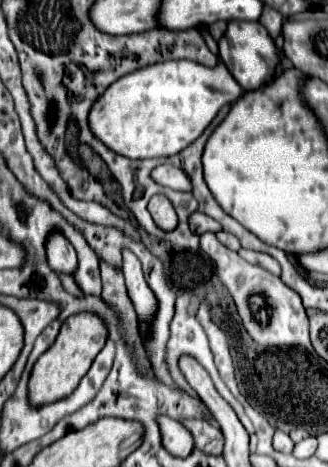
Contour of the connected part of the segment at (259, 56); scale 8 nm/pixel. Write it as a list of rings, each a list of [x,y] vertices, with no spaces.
[[[245,20],[229,22],[225,34],[217,44],[219,44],[219,56],[223,64],[229,68],[231,76],[241,84],[243,90],[257,90],[265,86],[273,78],[273,74],[279,72],[277,48],[259,22],[245,22]]]

